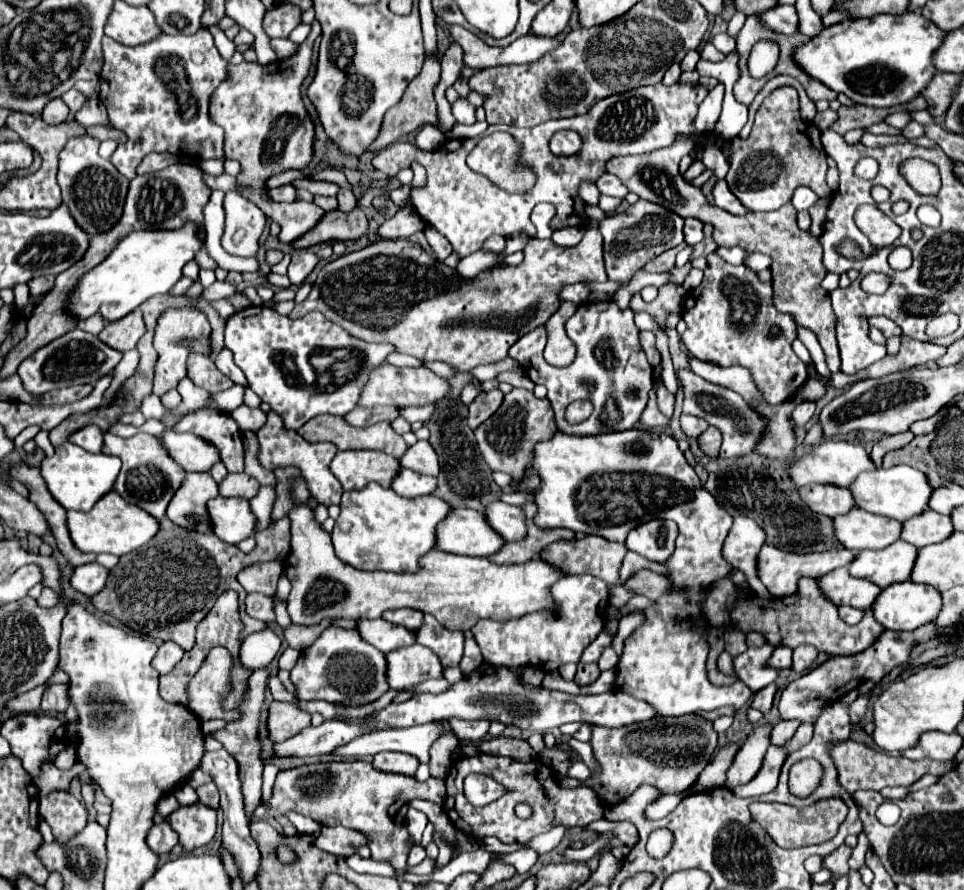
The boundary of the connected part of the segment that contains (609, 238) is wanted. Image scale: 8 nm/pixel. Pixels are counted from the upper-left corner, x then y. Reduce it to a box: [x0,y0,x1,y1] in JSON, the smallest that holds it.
[588,199,682,283]

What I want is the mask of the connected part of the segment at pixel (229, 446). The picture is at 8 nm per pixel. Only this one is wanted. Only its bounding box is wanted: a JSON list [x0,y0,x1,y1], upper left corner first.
[174,411,244,473]

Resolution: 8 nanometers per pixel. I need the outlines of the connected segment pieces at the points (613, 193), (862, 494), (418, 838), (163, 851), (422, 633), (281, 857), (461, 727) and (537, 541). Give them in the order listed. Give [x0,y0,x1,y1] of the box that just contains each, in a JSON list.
[[596,173,628,199],[848,465,932,521],[406,807,428,847],[146,821,178,855],[416,615,464,665],[276,845,296,865],[450,719,490,743],[486,519,574,563]]

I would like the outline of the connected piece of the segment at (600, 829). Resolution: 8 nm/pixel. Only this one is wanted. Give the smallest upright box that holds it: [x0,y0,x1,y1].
[586,818,638,847]

